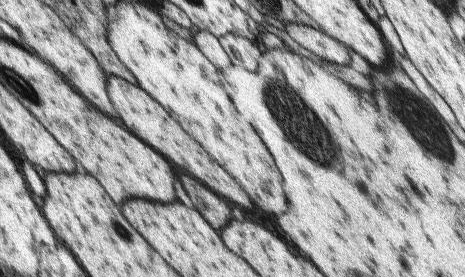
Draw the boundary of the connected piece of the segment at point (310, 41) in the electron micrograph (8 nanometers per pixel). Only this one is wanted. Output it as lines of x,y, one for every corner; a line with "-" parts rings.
285,25
285,33
303,49
311,51
313,55
321,57
325,63
337,65
337,67
349,67
351,55
349,49
345,49
341,43
337,43
333,37
323,35
317,27
305,27
305,25

